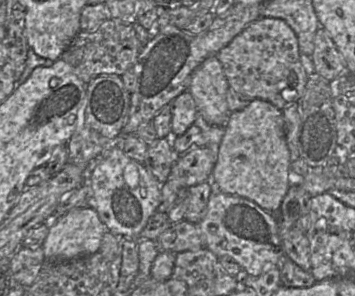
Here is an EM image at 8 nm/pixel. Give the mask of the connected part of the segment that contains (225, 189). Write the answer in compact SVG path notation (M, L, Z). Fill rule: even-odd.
M253 99L244 109L231 112L211 181L220 192L246 198L269 213L277 213L289 186L294 183L282 110L268 101Z

